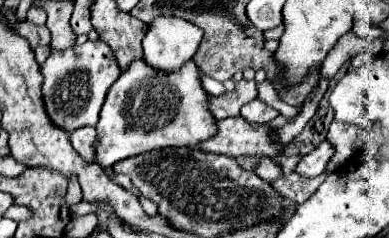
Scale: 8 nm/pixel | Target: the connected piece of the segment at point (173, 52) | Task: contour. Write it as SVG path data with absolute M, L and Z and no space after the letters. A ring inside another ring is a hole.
M157 17L143 39L143 61L153 69L173 73L191 61L201 45L203 31L179 17Z

